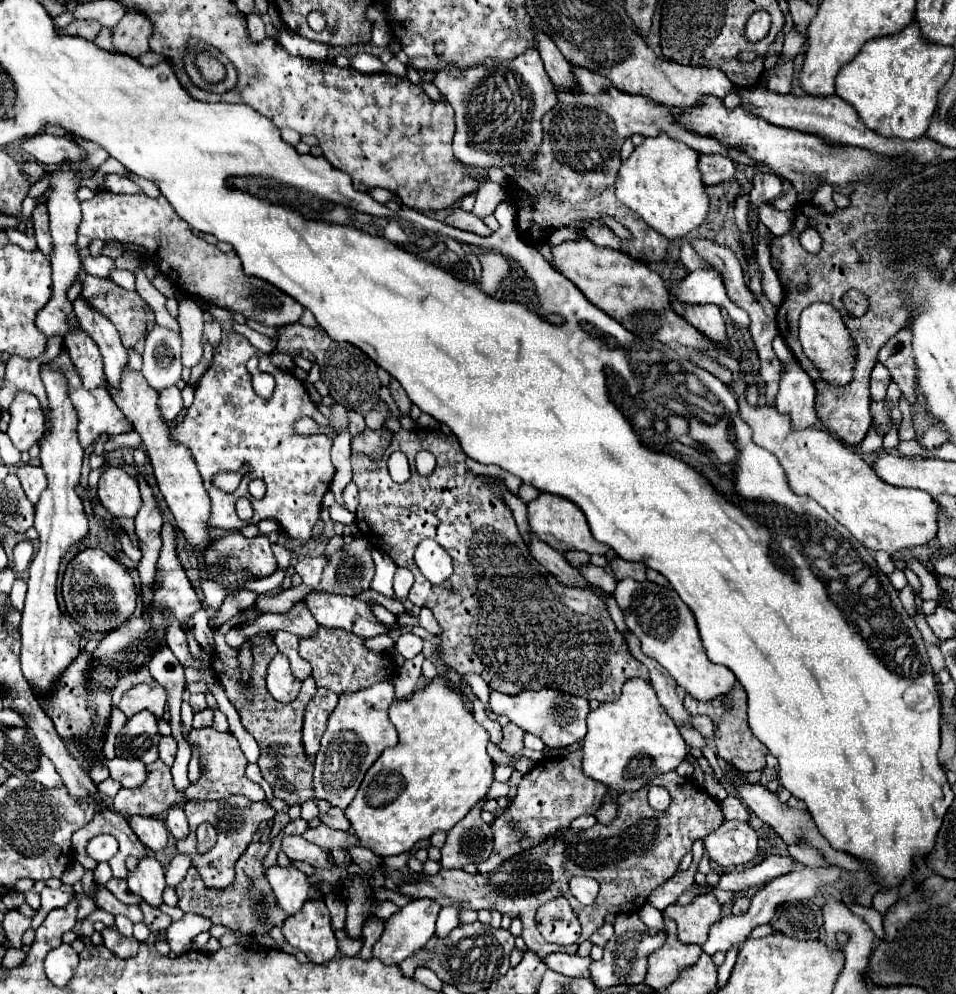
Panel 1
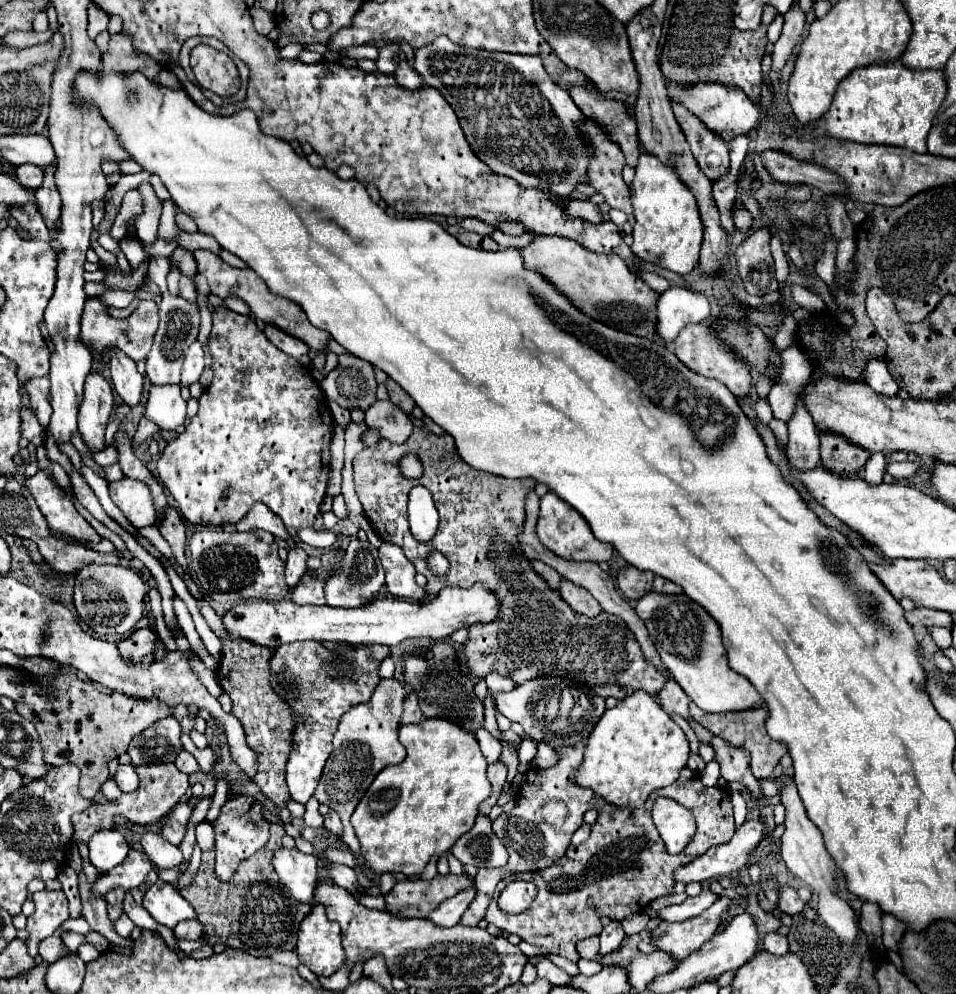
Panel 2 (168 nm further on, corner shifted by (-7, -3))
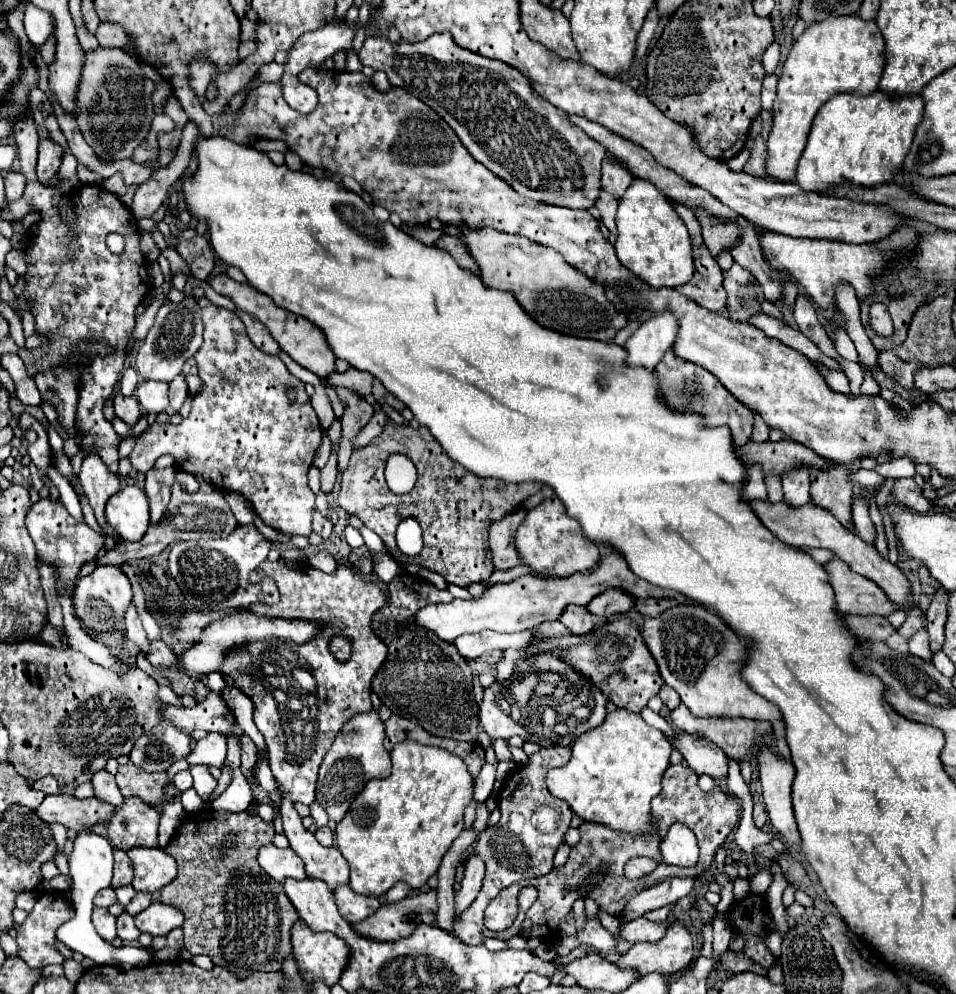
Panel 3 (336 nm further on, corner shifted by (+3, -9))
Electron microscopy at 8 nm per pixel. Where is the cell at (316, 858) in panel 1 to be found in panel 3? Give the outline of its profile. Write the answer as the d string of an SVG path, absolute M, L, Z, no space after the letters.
M348 884L338 886L334 890L336 902L338 902L338 910L340 914L348 920L348 922L360 922L364 918L368 918L370 914L374 914L380 906L378 898L372 896L364 896L364 894L356 894Z

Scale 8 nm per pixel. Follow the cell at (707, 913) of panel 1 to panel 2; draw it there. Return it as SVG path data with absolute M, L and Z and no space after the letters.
M720 896L706 912L684 922L660 922L652 930L652 946L670 954L674 960L684 960L706 940L710 940L720 924L720 914L730 906L730 900Z

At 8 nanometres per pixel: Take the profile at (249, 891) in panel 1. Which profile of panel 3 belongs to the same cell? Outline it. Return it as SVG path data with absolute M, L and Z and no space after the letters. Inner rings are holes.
M204 808L194 814L186 814L182 818L182 824L176 828L170 844L166 850L176 858L178 862L178 876L160 890L160 902L168 906L176 906L178 910L184 912L184 940L186 940L186 950L190 954L206 954L212 958L214 964L238 974L238 976L248 976L252 972L272 972L280 970L284 958L290 956L292 944L290 944L290 930L294 922L298 920L296 908L284 894L284 888L260 868L256 862L256 854L262 846L270 844L274 836L274 826L266 824L258 816L250 816L248 812L216 812L210 808ZM226 834L238 834L238 844L230 850L226 858L218 862L216 849L220 849L220 844Z

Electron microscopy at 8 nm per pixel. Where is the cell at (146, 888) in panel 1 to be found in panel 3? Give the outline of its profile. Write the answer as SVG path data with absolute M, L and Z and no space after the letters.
M152 902L146 910L136 914L136 926L142 932L150 932L152 936L166 936L170 930L180 928L184 922L184 914L174 906Z

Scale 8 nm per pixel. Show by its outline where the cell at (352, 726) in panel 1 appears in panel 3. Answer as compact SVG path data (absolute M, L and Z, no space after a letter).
M372 708L364 714L352 716L336 734L318 774L316 786L316 802L328 812L330 822L338 824L348 812L352 800L362 792L368 780L372 778L388 778L390 776L390 752L384 748L384 720Z

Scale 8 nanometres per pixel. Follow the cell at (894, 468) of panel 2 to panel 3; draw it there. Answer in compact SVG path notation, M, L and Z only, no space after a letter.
M856 470L854 472L854 484L858 486L864 486L864 488L874 488L874 486L880 486L884 482L884 478L878 474L878 472L868 472L868 470Z

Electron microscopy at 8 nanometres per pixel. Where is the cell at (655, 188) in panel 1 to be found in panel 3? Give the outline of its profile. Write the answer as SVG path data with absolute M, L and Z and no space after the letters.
M634 178L632 186L624 192L616 214L618 238L616 238L616 256L618 260L638 274L650 286L678 286L692 280L694 262L692 262L692 244L688 230L680 216L676 214L672 202L644 178Z

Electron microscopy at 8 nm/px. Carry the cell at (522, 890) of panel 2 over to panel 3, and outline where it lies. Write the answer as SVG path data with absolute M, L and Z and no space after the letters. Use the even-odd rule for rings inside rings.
M552 746L552 748L540 748L536 754L530 756L530 762L526 766L518 766L506 780L504 780L504 788L500 792L500 812L502 818L498 824L488 826L486 830L482 830L478 834L478 840L472 848L472 854L480 856L486 864L486 876L482 882L482 890L478 894L478 898L472 902L472 906L468 910L464 910L460 916L454 918L454 934L466 942L466 944L482 944L482 940L486 937L494 937L501 940L507 940L519 934L522 922L525 918L526 910L532 906L532 902L536 900L536 890L534 888L522 888L520 896L518 896L518 916L514 920L512 926L502 932L489 931L484 922L482 922L482 912L486 908L486 904L498 896L500 890L508 888L510 884L522 880L522 878L536 878L536 876L544 876L552 870L552 860L554 854L558 850L558 846L564 842L564 834L570 828L570 820L572 820L572 810L566 802L558 800L556 796L550 794L548 786L546 786L546 774L552 768L564 766L570 760L570 748L568 746ZM536 810L556 810L558 822L556 828L552 832L542 832L536 826Z

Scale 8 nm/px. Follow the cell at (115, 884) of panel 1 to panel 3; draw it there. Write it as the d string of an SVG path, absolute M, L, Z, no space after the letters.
M126 910L116 920L118 920L118 938L122 938L126 942L134 942L140 936L140 930L136 930L134 918Z

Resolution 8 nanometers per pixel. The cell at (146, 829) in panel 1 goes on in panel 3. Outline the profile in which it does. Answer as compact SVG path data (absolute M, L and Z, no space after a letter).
M132 848L128 856L134 864L134 882L136 890L156 892L162 886L170 884L176 876L176 860L164 848Z

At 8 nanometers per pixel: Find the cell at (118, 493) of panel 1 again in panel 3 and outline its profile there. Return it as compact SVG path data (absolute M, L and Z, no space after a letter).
M124 486L106 502L106 520L124 540L140 540L148 530L148 500L142 488Z

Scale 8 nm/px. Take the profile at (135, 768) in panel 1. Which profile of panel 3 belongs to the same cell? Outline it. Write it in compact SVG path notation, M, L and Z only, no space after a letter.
M100 770L94 774L92 778L92 784L94 784L94 794L96 798L104 800L104 802L110 802L114 804L116 808L124 804L124 796L120 794L120 788L116 786L116 780L112 774L108 774L106 770Z

